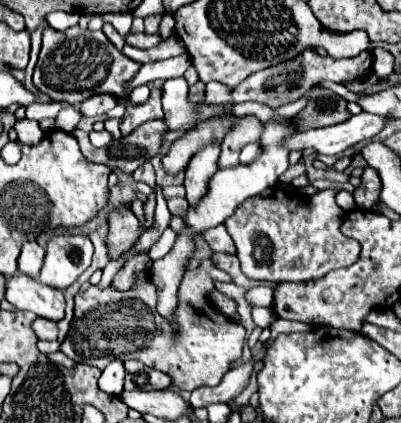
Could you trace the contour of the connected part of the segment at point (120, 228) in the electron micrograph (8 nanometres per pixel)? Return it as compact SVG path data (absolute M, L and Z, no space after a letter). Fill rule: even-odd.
M130 208L114 210L108 216L108 222L110 222L110 234L108 234L106 242L108 242L108 248L110 248L110 256L116 258L124 250L132 248L132 244L142 234L142 228L140 228L140 222Z

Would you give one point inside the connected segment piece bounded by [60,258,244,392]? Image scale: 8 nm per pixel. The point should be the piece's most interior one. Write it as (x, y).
(124, 324)

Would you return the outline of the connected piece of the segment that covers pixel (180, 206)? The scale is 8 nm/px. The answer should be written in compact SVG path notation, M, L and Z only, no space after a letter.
M170 198L170 200L168 200L168 210L170 210L174 216L186 218L186 214L188 214L188 202L186 202L184 198Z

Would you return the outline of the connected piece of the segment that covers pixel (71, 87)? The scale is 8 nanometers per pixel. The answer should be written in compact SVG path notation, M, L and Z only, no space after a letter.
M48 26L44 30L38 64L34 68L34 86L48 92L56 102L76 104L100 92L122 96L122 86L138 72L138 68L140 64L118 52L102 30L92 32L72 26L66 32L56 32Z

